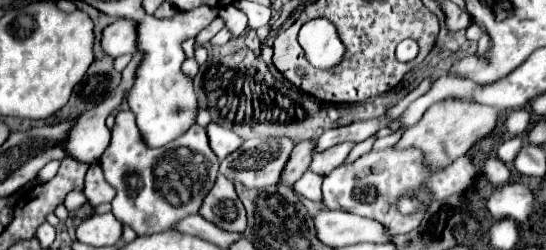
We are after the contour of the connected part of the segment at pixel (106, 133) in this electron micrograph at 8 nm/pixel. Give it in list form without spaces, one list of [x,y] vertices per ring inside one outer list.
[[[140,52],[132,56],[132,62],[122,72],[122,82],[114,90],[114,96],[106,98],[100,106],[94,106],[92,110],[78,116],[76,124],[68,134],[68,140],[64,142],[64,150],[68,152],[68,156],[88,164],[100,160],[100,154],[104,154],[110,142],[110,130],[104,126],[104,122],[112,114],[112,110],[116,110],[122,104],[126,92],[132,88],[132,80],[136,78],[136,66],[140,64],[140,58],[144,58],[144,54]]]

